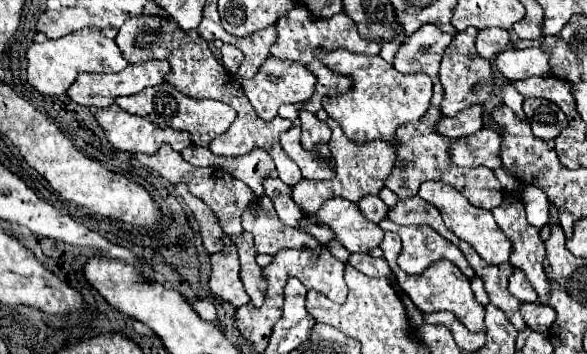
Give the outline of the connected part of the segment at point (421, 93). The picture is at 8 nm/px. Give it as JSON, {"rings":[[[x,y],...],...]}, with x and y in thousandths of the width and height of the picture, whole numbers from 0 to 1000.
{"rings":[[[589,141],[542,147],[542,153],[559,192],[600,215],[600,249],[589,266],[552,277],[549,305],[559,316],[559,328],[572,339],[583,373],[606,407],[647,390],[668,407],[671,424],[678,424],[681,401],[675,395],[675,367],[678,356],[722,328],[736,277],[736,226],[722,209],[681,209],[647,158],[600,153]]]}

